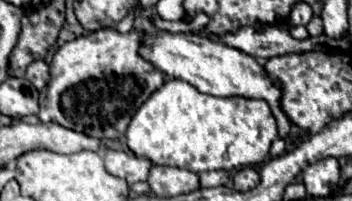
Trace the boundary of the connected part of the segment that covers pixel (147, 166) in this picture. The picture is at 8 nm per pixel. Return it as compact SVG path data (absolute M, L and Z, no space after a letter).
M106 149L104 163L106 163L108 173L126 179L130 185L138 181L146 181L148 171L152 169L152 163L148 159L138 159L118 149Z

